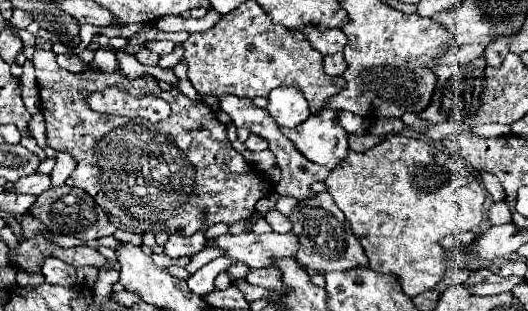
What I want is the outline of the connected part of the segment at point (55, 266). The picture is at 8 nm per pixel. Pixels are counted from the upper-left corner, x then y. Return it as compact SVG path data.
M46 258L42 272L44 272L48 284L64 284L64 286L76 284L76 268L70 268L70 264L66 266L62 260Z

